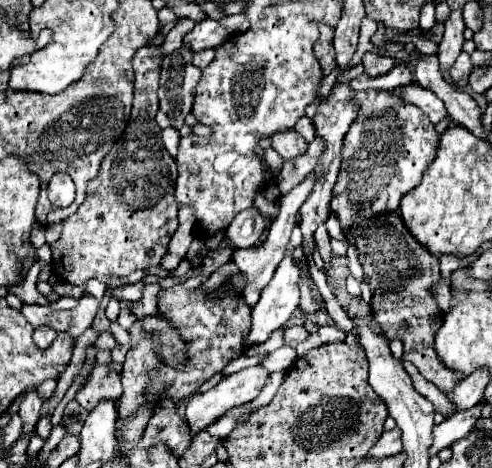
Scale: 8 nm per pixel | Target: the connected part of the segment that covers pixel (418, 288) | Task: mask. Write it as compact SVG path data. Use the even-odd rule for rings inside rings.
M398 212L382 214L380 218L372 218L362 222L352 230L356 238L358 256L394 256L384 258L388 262L382 268L368 268L370 286L374 290L372 300L372 314L374 320L382 326L388 338L398 338L404 344L404 360L414 362L418 372L432 384L436 384L442 392L450 392L464 376L458 372L448 370L436 356L434 350L434 334L442 324L442 312L436 306L432 296L432 286L440 280L440 266L438 258L432 256L422 244L414 240L414 236L404 226ZM394 262L394 264L392 264Z

